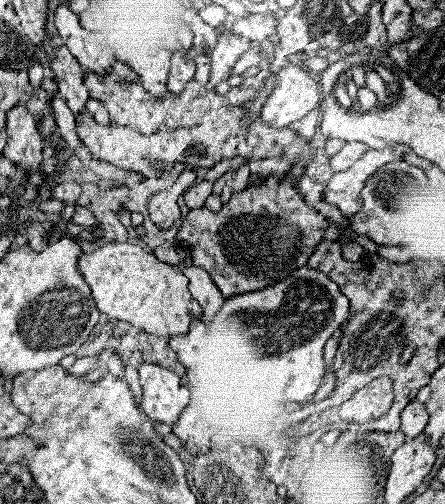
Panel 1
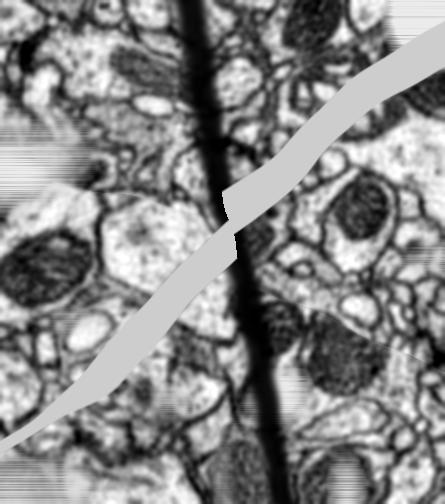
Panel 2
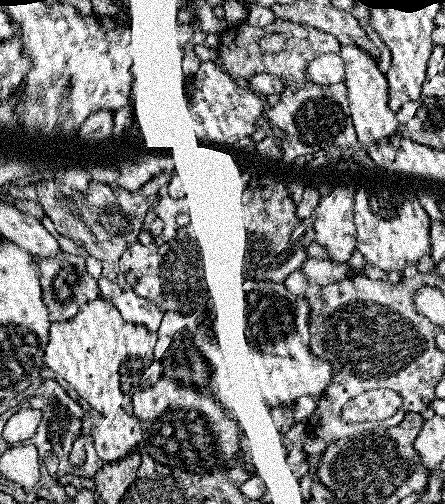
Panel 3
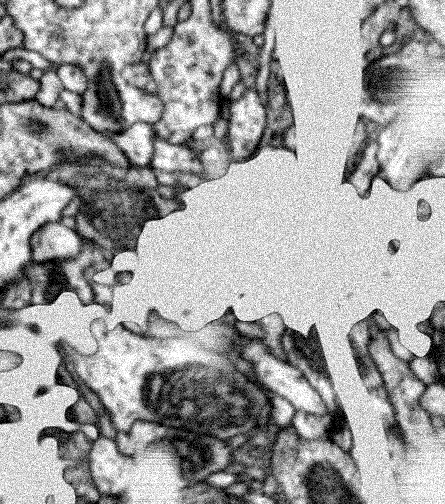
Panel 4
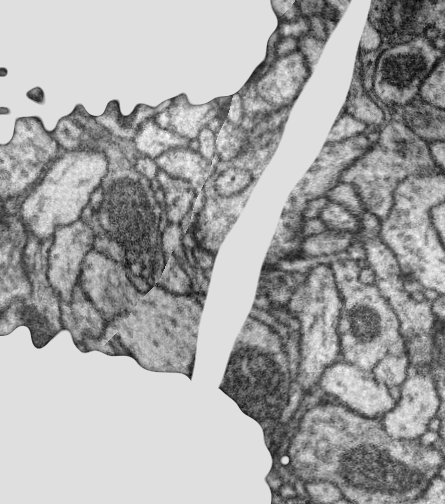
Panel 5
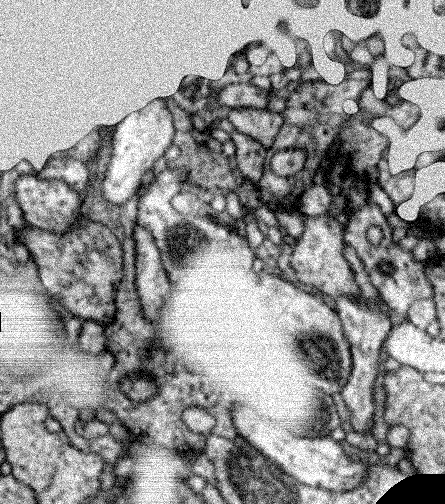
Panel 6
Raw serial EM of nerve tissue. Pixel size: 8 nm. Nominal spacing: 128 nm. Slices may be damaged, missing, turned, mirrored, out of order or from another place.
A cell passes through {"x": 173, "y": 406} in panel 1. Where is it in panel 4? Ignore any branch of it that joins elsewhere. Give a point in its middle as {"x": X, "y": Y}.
{"x": 111, "y": 473}

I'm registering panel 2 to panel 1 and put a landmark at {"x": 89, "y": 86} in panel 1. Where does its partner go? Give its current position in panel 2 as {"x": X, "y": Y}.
{"x": 122, "y": 20}

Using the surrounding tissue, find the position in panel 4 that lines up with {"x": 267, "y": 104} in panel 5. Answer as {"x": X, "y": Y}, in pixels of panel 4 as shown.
{"x": 239, "y": 149}

